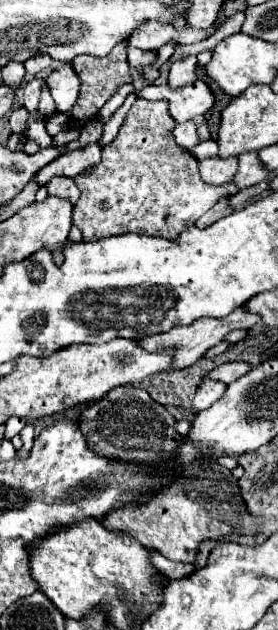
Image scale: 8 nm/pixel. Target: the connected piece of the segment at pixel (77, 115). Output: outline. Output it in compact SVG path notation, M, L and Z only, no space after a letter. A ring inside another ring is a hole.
M119 44L115 46L107 56L103 58L95 58L95 56L77 56L73 60L73 64L79 64L79 76L81 76L81 94L79 94L79 102L77 106L73 106L73 110L67 114L73 122L81 122L87 118L95 118L97 112L101 110L101 106L117 92L119 86L131 82L131 72L129 72L129 64L127 64L127 54L125 54L125 46L127 44Z

